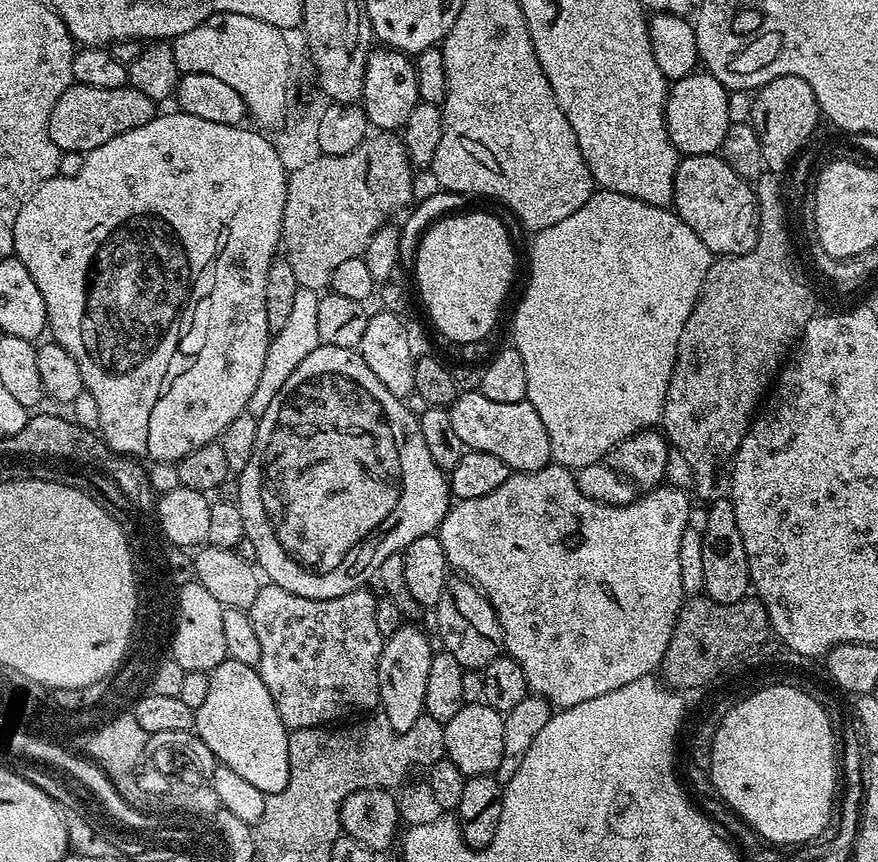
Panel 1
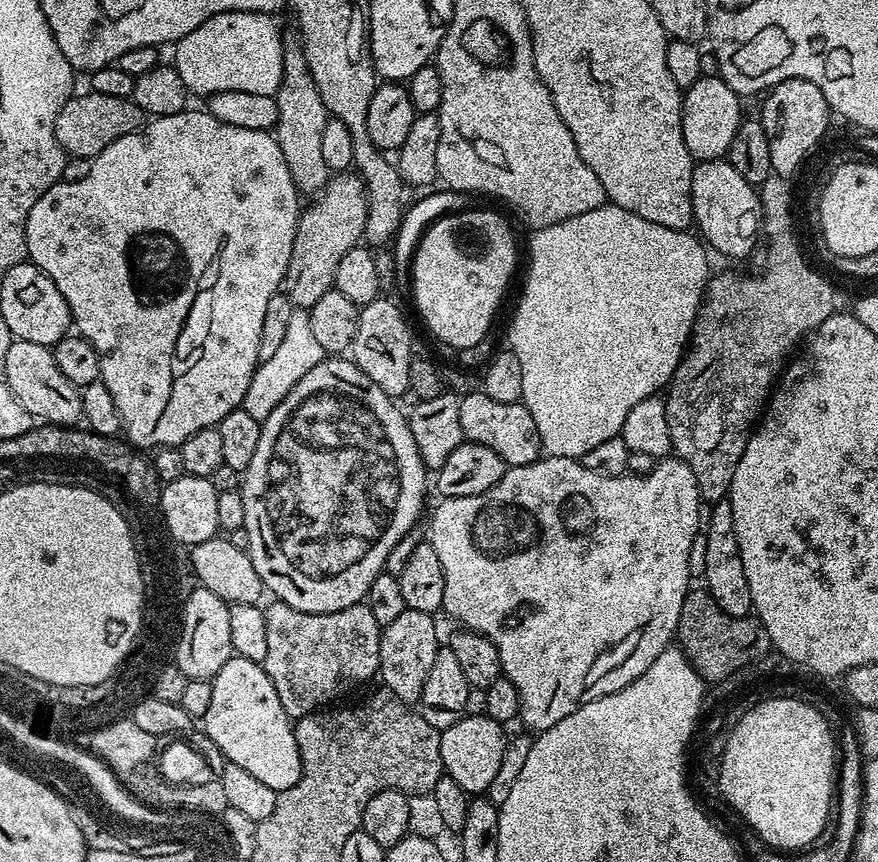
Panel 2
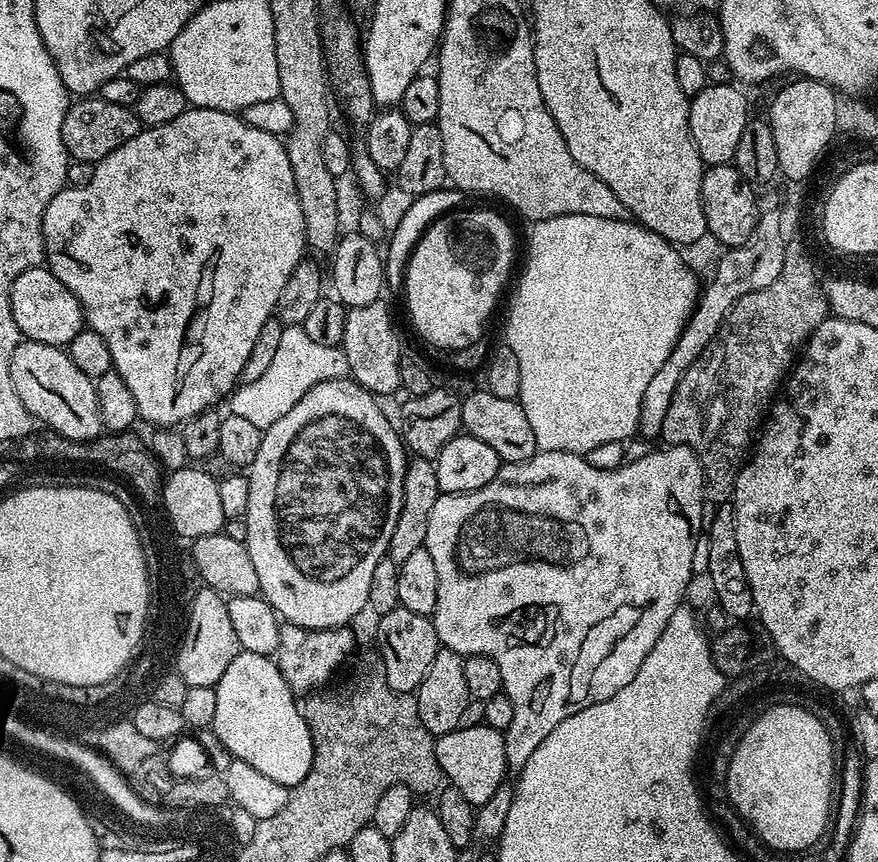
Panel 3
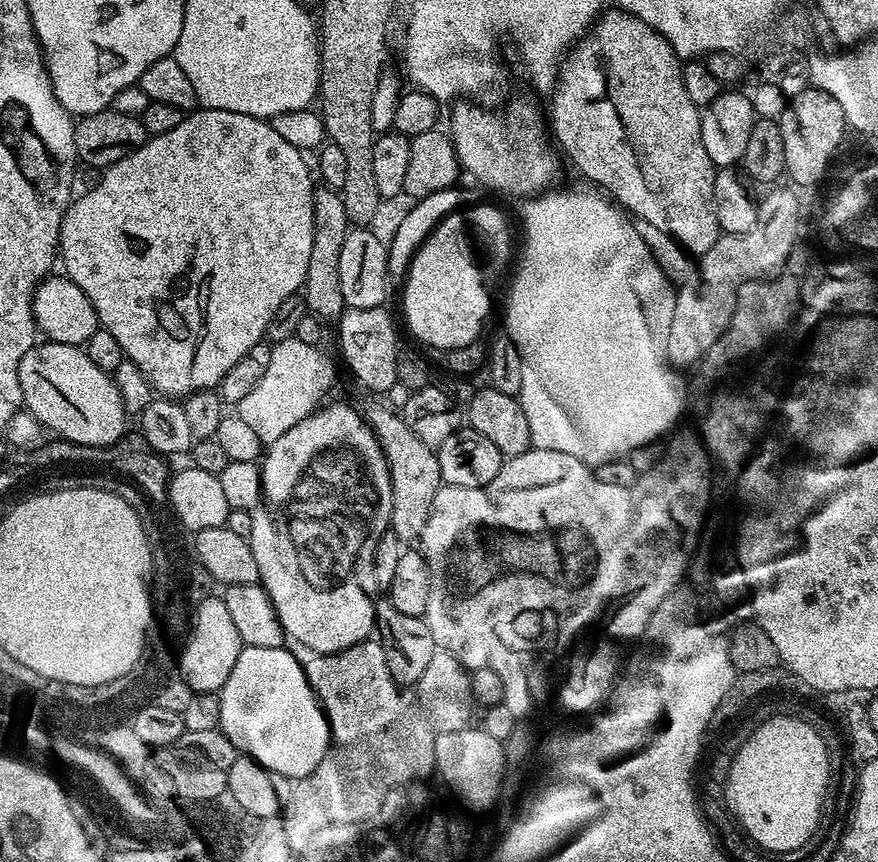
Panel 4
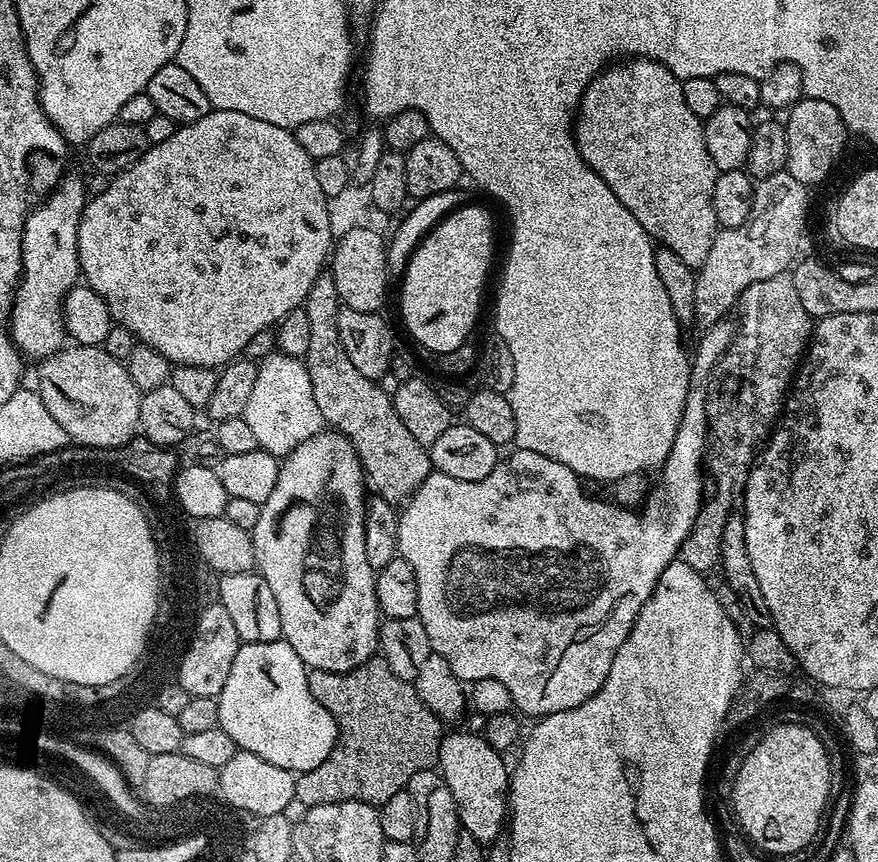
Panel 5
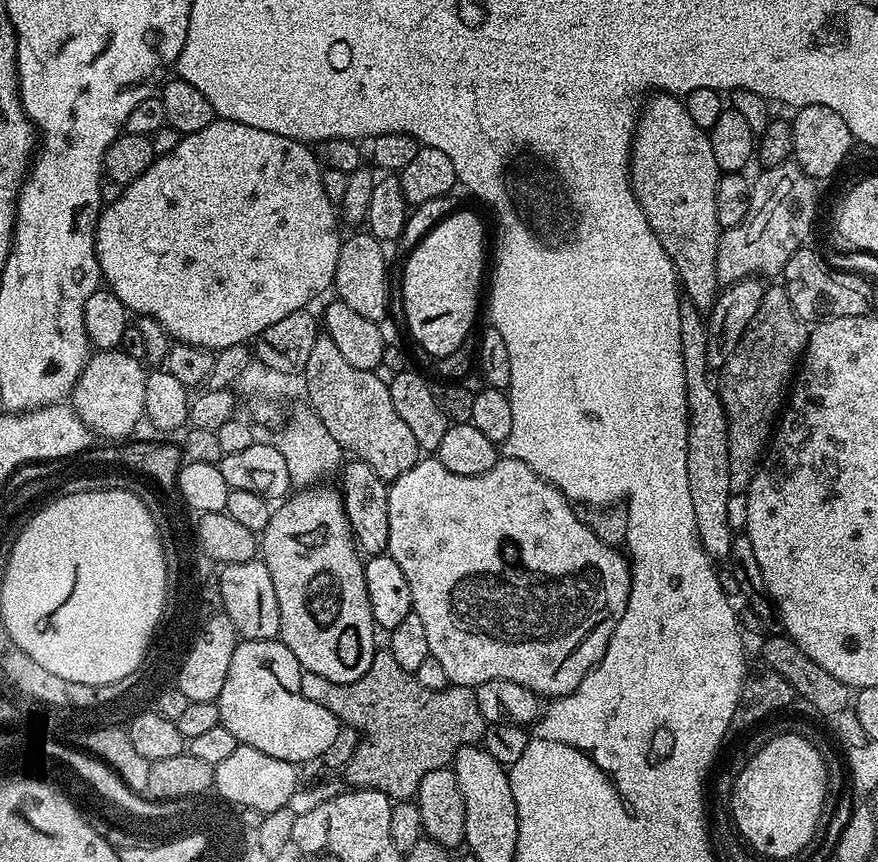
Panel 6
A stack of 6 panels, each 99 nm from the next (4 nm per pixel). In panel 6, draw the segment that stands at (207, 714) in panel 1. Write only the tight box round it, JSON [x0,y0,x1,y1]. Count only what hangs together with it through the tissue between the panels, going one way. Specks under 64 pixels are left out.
[218,639,341,766]

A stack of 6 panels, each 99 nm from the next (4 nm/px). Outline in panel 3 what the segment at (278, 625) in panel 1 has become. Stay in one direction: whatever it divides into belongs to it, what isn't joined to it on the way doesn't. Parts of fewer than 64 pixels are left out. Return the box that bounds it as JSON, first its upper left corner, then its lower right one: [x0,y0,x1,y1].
[274,622,356,694]

